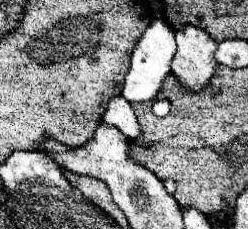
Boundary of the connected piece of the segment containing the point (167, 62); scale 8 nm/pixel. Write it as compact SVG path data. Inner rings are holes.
M153 19L131 55L131 67L129 67L129 73L125 75L121 95L127 101L151 101L161 89L165 75L171 71L173 55L175 55L175 33L163 19Z

